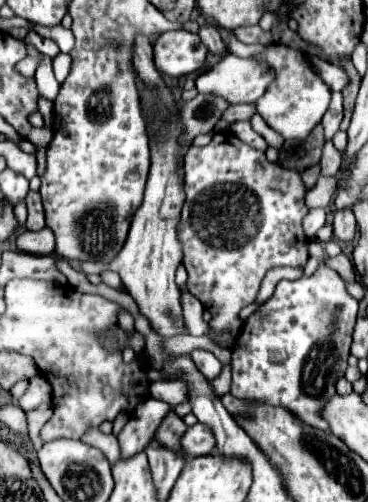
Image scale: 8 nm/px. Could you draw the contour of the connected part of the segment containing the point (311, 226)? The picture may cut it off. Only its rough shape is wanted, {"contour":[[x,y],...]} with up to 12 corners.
{"contour":[[312,208],[304,218],[304,234],[308,238],[326,222],[322,208]]}

